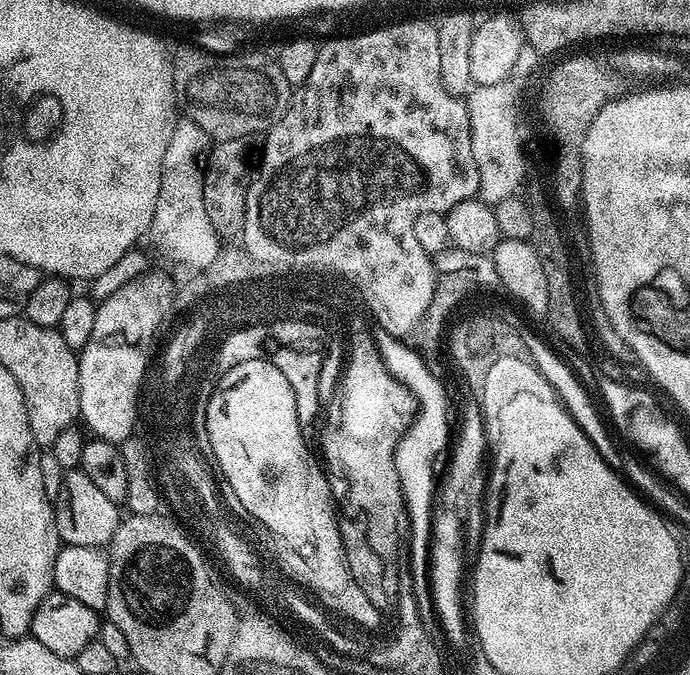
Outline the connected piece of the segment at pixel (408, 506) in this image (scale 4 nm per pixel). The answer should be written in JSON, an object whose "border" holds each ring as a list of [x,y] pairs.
{"border":[[[379,326],[373,327],[372,338],[375,340],[376,348],[379,350],[380,359],[383,361],[385,368],[391,373],[393,379],[400,384],[406,385],[411,390],[412,396],[417,402],[417,414],[409,424],[407,431],[399,442],[395,452],[395,469],[398,470],[399,482],[405,489],[405,509],[414,514],[414,524],[416,524],[416,540],[414,540],[414,566],[416,566],[416,580],[424,580],[424,536],[426,536],[426,521],[432,518],[432,496],[436,494],[436,484],[434,488],[434,468],[436,458],[443,452],[447,442],[450,426],[448,424],[448,396],[441,382],[432,374],[428,368],[429,364],[425,357],[417,350],[406,346],[403,339],[390,334],[385,328]]]}

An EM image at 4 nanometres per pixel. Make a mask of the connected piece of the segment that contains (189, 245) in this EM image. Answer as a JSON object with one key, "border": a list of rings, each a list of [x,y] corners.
{"border":[[[184,118],[177,123],[163,159],[158,206],[154,210],[150,229],[151,243],[158,251],[166,251],[170,256],[176,256],[173,264],[184,264],[193,270],[206,269],[219,258],[222,251],[222,237],[216,233],[214,226],[210,226],[205,195],[202,194],[204,168],[211,145],[209,135],[193,120]]]}

